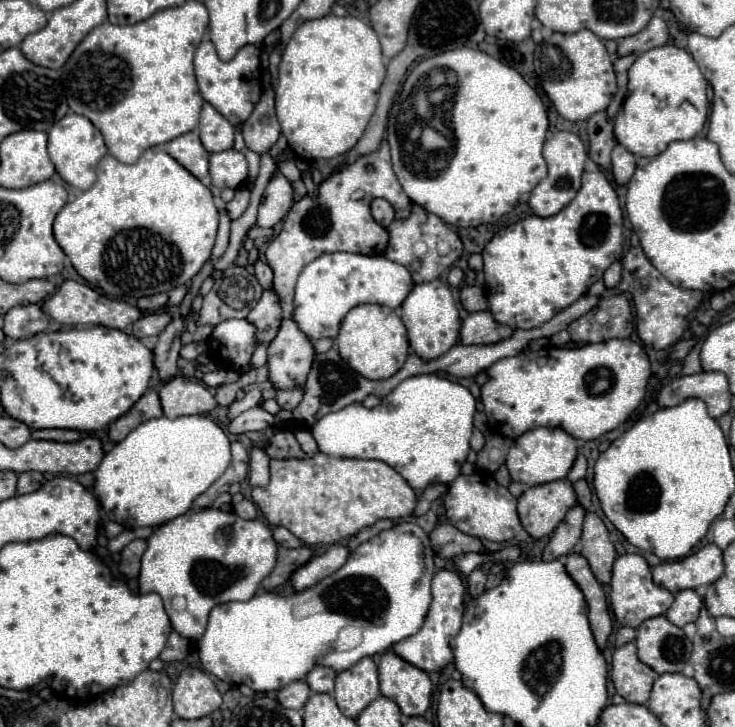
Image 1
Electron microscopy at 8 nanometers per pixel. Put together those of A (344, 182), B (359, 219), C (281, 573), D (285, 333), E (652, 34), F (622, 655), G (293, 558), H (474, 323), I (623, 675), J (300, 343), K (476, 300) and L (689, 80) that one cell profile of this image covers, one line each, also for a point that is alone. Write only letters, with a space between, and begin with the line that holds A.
A B
C G
D J
E
F I
H
K
L

